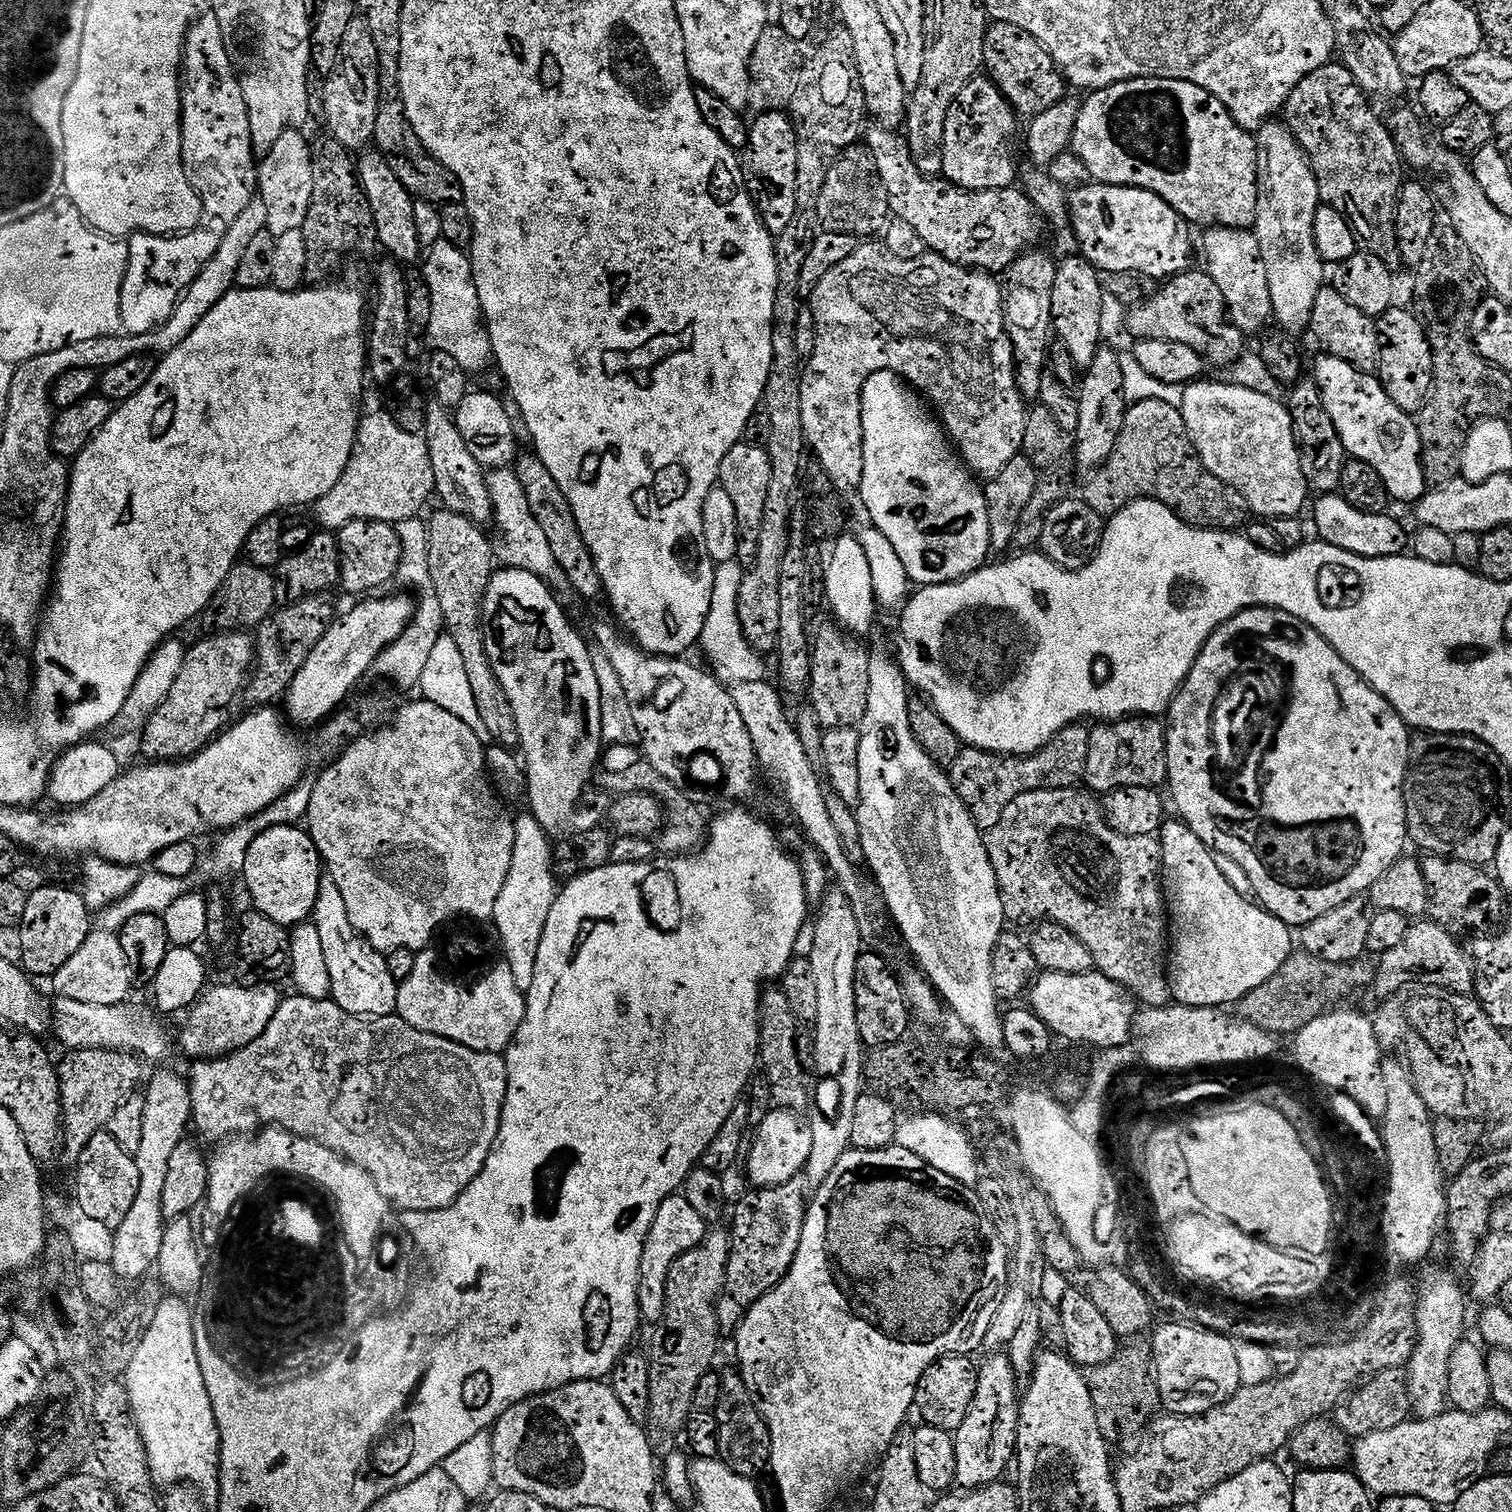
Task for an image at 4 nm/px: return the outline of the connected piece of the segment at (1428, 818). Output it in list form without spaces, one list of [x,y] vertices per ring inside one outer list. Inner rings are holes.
[[[1416,734],[1412,736],[1412,756],[1408,760],[1408,773],[1404,775],[1404,805],[1408,819],[1408,840],[1416,843],[1422,851],[1428,852],[1424,854],[1432,858],[1459,860],[1462,863],[1477,866],[1488,866],[1495,861],[1498,842],[1504,833],[1506,821],[1504,821],[1503,814],[1500,813],[1500,784],[1496,781],[1497,765],[1495,763],[1492,765],[1491,760],[1494,760],[1494,756],[1488,745],[1483,744],[1475,736],[1459,734]]]

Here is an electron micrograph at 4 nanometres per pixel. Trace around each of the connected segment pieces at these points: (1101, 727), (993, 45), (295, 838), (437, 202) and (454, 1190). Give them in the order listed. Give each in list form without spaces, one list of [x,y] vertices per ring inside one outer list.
[[[1134,716],[1100,722],[1089,731],[1088,741],[1090,754],[1086,754],[1083,783],[1093,793],[1107,794],[1119,788],[1159,789],[1168,779],[1166,728],[1159,719]]]
[[[1000,21],[991,23],[984,39],[983,56],[987,77],[994,81],[1019,115],[1034,117],[1065,99],[1068,86],[1063,73],[1049,52],[1032,34],[1026,33],[1020,26]]]
[[[274,826],[259,833],[246,854],[242,881],[248,887],[251,907],[285,926],[305,923],[316,910],[322,875],[320,851],[303,827]]]
[[[385,39],[377,40],[376,45],[380,55],[380,105],[376,111],[375,147],[385,156],[386,162],[392,165],[398,181],[402,182],[402,186],[417,201],[435,206],[459,205],[463,201],[464,191],[458,178],[453,172],[446,170],[446,166],[439,164],[428,153],[426,146],[422,146],[418,134],[414,134],[408,116],[404,112],[404,100],[400,97],[400,61],[397,45]]]
[[[299,994],[281,1003],[279,1010],[265,1032],[245,1048],[232,1052],[220,1059],[201,1060],[192,1064],[190,1085],[192,1091],[191,1123],[200,1132],[220,1138],[236,1138],[241,1134],[252,1134],[265,1126],[279,1126],[294,1136],[305,1136],[317,1140],[322,1146],[334,1150],[351,1164],[357,1164],[378,1186],[378,1190],[393,1206],[404,1212],[433,1212],[439,1208],[448,1208],[458,1199],[460,1193],[478,1178],[486,1166],[486,1158],[496,1145],[500,1119],[504,1109],[504,1099],[508,1089],[508,1062],[503,1055],[495,1052],[476,1053],[458,1042],[450,1042],[441,1036],[426,1034],[407,1024],[399,1014],[379,1018],[361,1018],[346,1014],[335,1000],[315,1000]]]

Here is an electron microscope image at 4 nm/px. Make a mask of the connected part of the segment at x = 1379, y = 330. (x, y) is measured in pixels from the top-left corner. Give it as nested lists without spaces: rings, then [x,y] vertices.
[[[1393,306],[1381,316],[1375,317],[1376,335],[1380,337],[1381,343],[1378,353],[1378,375],[1381,386],[1384,387],[1386,394],[1394,402],[1394,406],[1398,406],[1403,412],[1416,414],[1426,402],[1428,391],[1432,388],[1430,342],[1427,341],[1425,327],[1420,317],[1416,315],[1415,311],[1408,308],[1407,310]]]

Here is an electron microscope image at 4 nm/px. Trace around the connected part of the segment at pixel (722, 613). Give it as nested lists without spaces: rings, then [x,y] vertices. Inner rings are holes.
[[[736,559],[717,565],[715,570],[714,593],[711,595],[710,614],[700,639],[700,648],[704,650],[710,664],[711,673],[725,686],[740,683],[760,682],[768,675],[765,660],[745,638],[738,616],[737,596],[744,581],[745,567]]]

